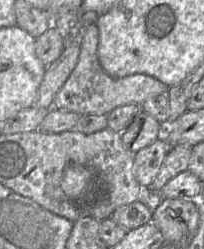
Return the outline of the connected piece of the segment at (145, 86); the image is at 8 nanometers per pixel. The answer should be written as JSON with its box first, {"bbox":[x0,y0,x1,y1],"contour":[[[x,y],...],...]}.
{"bbox":[53,22,168,115],"contour":[[[96,22],[86,24],[82,32],[78,63],[55,95],[53,108],[80,115],[108,115],[119,106],[128,104],[141,106],[148,98],[168,92],[167,85],[150,75],[132,74],[123,78],[114,78],[108,75],[99,62],[98,43],[99,31]]]}

